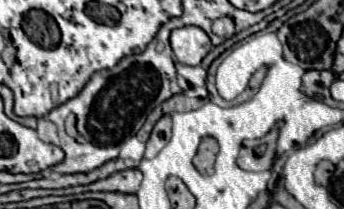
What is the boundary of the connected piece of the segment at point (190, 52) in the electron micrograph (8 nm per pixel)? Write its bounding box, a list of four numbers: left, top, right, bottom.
[171,26,211,66]

